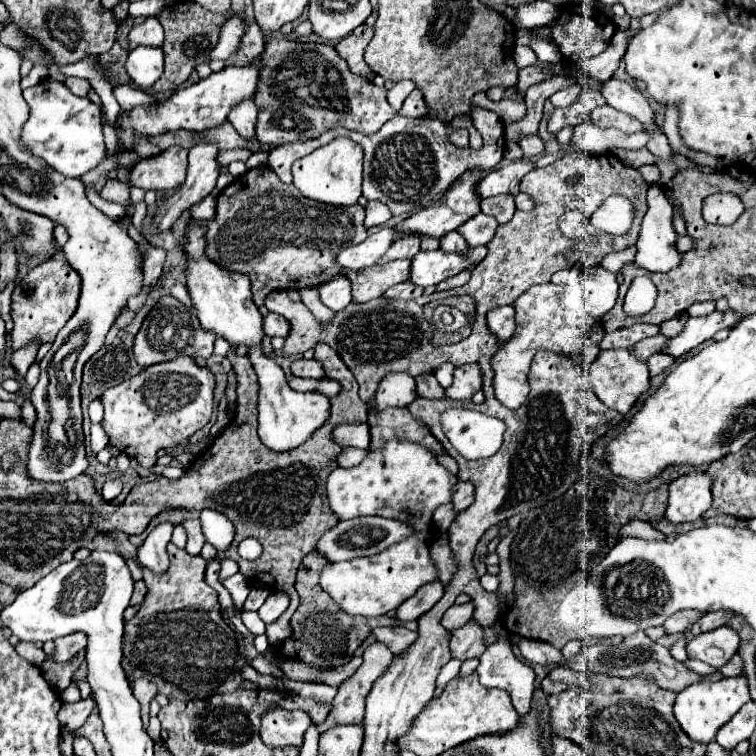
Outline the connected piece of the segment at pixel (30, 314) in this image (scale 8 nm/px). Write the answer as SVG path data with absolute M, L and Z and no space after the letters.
M50 258L30 270L30 274L14 288L12 294L12 348L18 350L30 340L52 342L58 330L68 322L76 310L76 300L80 294L80 276L64 258Z

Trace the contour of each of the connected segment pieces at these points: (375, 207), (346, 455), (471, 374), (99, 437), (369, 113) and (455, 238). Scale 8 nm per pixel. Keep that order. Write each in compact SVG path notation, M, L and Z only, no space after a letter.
M370 200L366 204L366 220L364 220L364 226L366 228L372 228L372 226L380 226L384 222L388 222L392 218L392 212L388 210L386 204L378 202L378 200Z
M346 448L342 450L342 454L338 456L338 466L340 468L352 468L358 466L360 460L364 460L368 456L370 450L360 450L360 448Z
M466 364L466 366L458 366L454 370L454 382L452 386L446 388L444 398L446 400L470 400L478 390L482 388L480 382L480 368L474 364Z
M94 424L90 428L90 432L92 432L92 454L98 454L102 448L106 448L108 436L106 436L106 432L102 432L100 424Z
M272 40L262 56L266 64L260 72L260 88L254 96L258 106L256 138L274 148L318 138L336 126L368 136L376 134L382 124L386 124L396 110L400 110L404 98L416 88L412 80L400 80L390 92L384 86L376 86L364 76L350 72L346 60L340 58L334 46L328 44Z
M450 232L440 240L440 250L444 252L458 252L464 254L468 250L468 244L464 242L464 238L458 232Z

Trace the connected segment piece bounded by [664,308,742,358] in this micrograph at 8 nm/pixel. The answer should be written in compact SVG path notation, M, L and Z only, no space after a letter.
M714 310L712 314L708 316L698 316L698 318L690 318L682 330L682 334L674 336L668 344L668 348L664 350L666 354L672 354L672 356L682 356L686 354L688 350L700 346L702 342L710 340L714 336L714 332L722 330L722 328L732 328L734 324L740 322L740 314L734 312L734 310L726 310L726 312L718 312Z

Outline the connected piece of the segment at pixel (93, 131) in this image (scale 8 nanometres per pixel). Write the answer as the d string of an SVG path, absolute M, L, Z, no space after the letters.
M50 78L26 88L24 100L30 106L30 118L22 128L22 142L48 166L56 168L64 176L80 178L106 160L102 108L98 104L90 102L88 98L74 96L68 92L64 82Z

